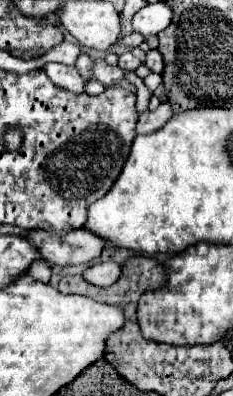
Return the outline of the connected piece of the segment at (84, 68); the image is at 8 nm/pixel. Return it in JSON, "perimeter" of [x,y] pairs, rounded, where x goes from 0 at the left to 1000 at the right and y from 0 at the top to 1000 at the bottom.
{"perimeter":[[[348,134],[322,159],[330,174],[339,174],[339,184],[348,184],[348,192],[365,199],[369,210],[391,194],[391,169],[399,169],[399,154],[403,149],[395,149],[382,139]]]}

